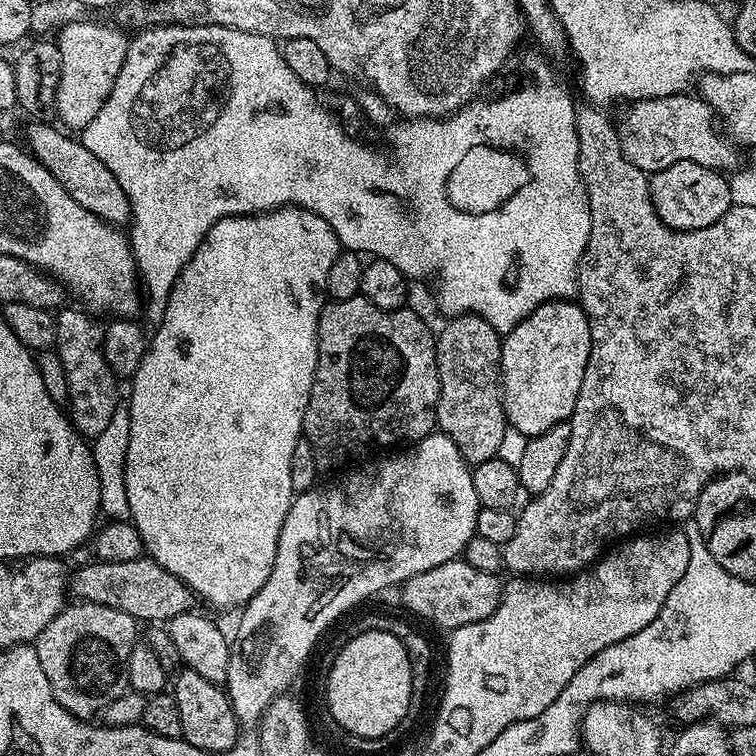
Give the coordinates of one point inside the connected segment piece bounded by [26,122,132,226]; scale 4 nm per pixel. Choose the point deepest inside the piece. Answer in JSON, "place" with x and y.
{"place":[82,176]}

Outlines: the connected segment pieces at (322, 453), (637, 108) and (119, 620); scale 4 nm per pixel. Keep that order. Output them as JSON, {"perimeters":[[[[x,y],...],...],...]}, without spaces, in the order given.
{"perimeters":[[[[362,295],[345,300],[334,300],[325,303],[324,309],[320,311],[320,321],[316,331],[316,345],[318,346],[318,362],[316,363],[316,373],[314,382],[310,390],[310,402],[306,406],[304,415],[303,439],[310,442],[310,446],[316,455],[317,465],[332,468],[335,464],[344,464],[355,452],[360,452],[363,448],[376,448],[379,444],[396,444],[399,440],[408,439],[408,442],[415,442],[428,436],[436,428],[436,403],[440,393],[440,379],[436,369],[436,336],[434,332],[424,325],[424,320],[416,312],[411,312],[411,307],[405,306],[387,312],[378,310],[366,297]]],[[[688,95],[638,100],[627,105],[628,113],[624,121],[619,121],[618,131],[625,158],[634,162],[638,170],[651,174],[674,166],[674,162],[698,162],[698,166],[728,174],[741,163],[737,145],[718,127],[711,106],[699,95]]],[[[72,602],[42,630],[34,642],[38,662],[42,662],[54,698],[67,712],[91,717],[91,712],[99,713],[126,691],[124,671],[130,650],[138,643],[136,628],[138,621],[130,614],[122,614],[122,610]]]]}

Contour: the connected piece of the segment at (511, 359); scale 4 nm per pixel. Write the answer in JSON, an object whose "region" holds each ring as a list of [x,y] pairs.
{"region":[[[571,299],[551,300],[522,318],[500,345],[504,418],[511,431],[513,428],[527,438],[542,434],[555,424],[571,421],[589,358],[590,326],[579,303]]]}

